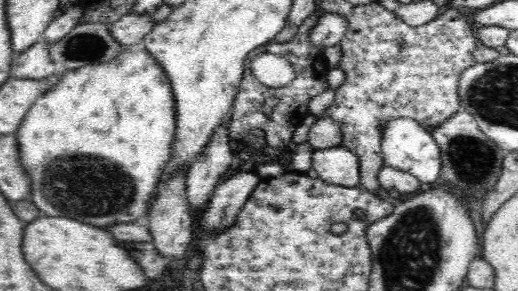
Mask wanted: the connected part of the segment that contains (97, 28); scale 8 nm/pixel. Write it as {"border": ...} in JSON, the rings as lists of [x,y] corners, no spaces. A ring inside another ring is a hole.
{"border":[[[78,23],[57,43],[48,44],[49,56],[60,71],[113,61],[127,46],[117,42],[108,24]]]}

